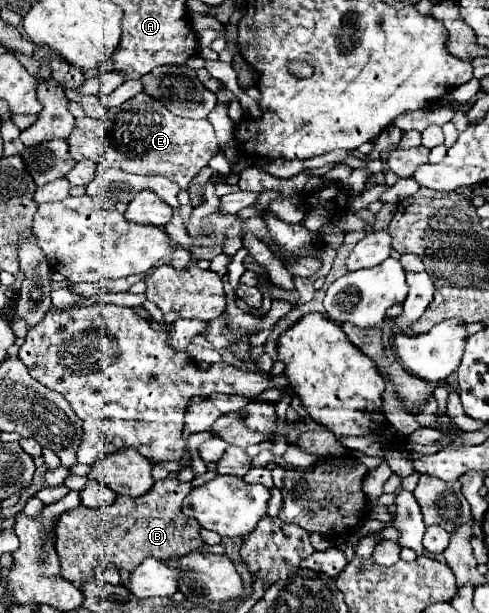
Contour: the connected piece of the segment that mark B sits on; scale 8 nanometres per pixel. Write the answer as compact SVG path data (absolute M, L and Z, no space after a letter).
M172 471L166 479L156 481L152 491L136 499L118 495L116 501L104 509L92 509L92 507L80 505L80 509L62 513L54 525L54 531L56 531L54 547L60 559L60 577L74 583L76 587L84 587L84 583L96 577L96 569L102 565L134 571L146 557L158 557L164 561L172 561L200 547L202 545L200 525L192 517L186 517L182 511L182 499L192 491L192 483L180 481L178 475L180 475L178 471Z

